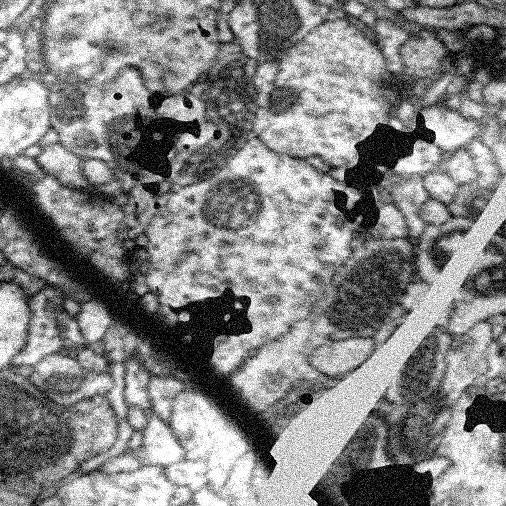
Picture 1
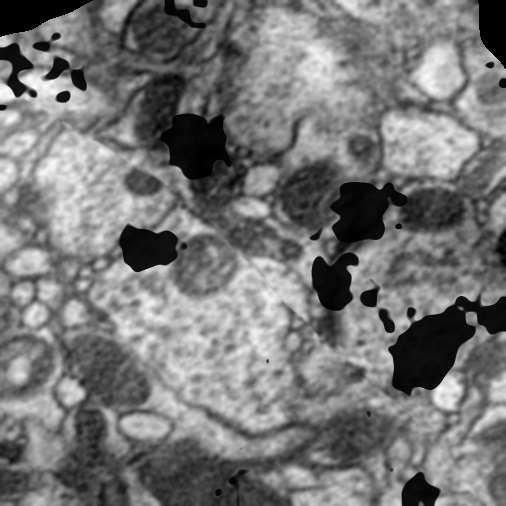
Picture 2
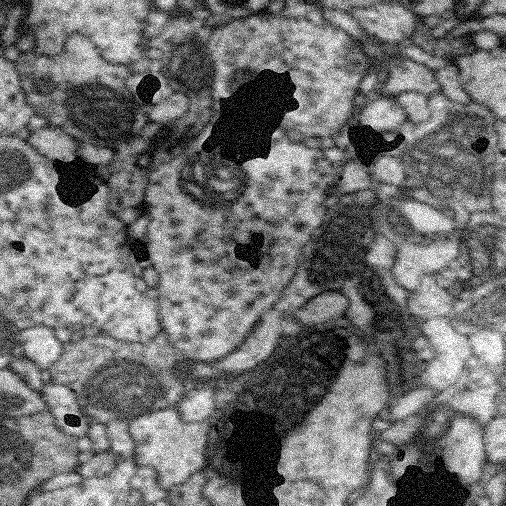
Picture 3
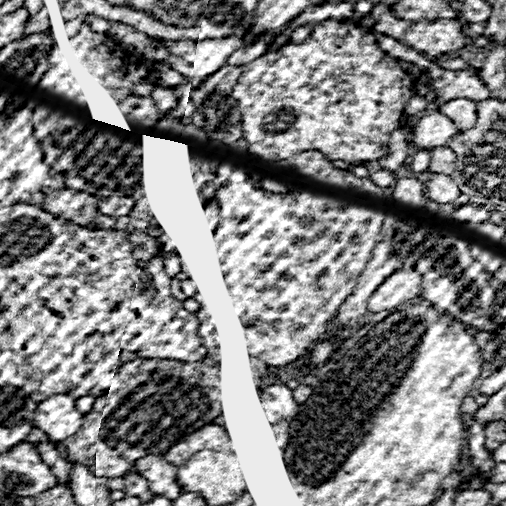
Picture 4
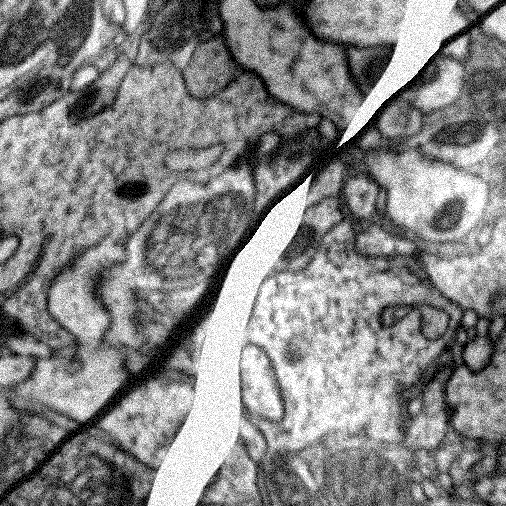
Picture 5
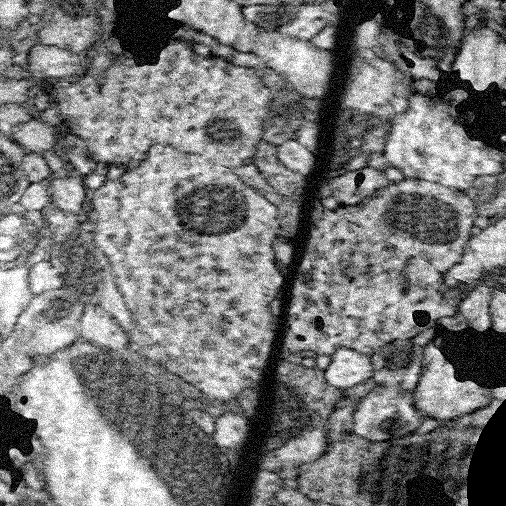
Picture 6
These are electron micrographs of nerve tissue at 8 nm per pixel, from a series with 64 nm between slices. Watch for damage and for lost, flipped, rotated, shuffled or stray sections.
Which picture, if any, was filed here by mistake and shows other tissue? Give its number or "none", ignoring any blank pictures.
5

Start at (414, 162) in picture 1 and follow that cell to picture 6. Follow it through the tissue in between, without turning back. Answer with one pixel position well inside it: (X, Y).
(34, 137)

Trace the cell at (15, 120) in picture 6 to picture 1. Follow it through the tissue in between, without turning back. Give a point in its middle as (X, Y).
(462, 169)

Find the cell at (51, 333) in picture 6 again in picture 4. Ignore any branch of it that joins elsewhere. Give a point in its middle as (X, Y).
(451, 280)

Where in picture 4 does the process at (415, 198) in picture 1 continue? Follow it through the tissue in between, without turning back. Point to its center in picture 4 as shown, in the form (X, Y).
(421, 163)

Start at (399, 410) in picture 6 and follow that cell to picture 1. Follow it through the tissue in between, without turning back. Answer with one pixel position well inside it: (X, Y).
(60, 378)

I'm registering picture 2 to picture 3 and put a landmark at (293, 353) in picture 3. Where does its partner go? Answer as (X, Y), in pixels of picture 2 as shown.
(185, 457)

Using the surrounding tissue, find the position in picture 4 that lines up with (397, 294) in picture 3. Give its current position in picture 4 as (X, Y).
(474, 266)

